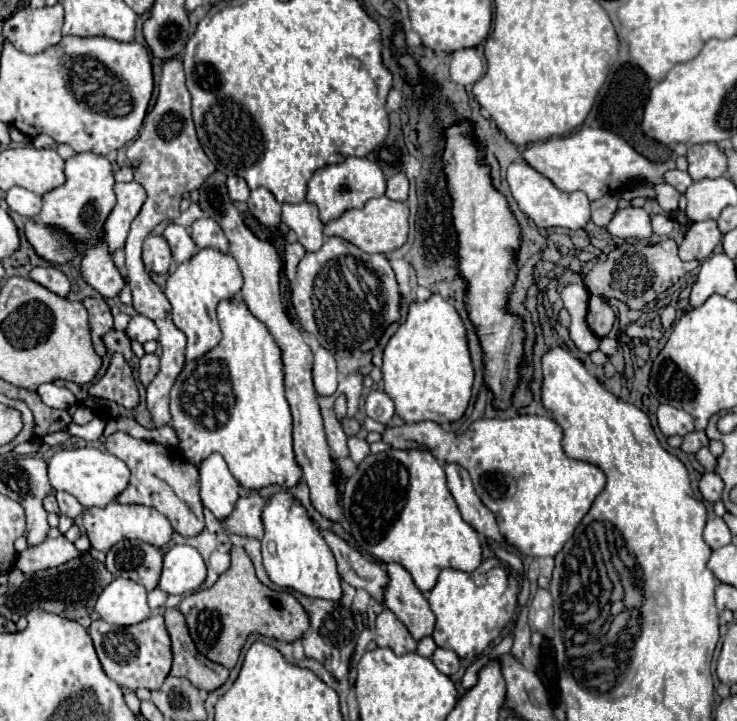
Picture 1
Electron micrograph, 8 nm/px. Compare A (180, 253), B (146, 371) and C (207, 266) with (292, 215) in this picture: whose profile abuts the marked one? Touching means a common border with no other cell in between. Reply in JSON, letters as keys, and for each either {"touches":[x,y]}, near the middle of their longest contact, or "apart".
{"A":"apart","B":"apart","C":"apart"}

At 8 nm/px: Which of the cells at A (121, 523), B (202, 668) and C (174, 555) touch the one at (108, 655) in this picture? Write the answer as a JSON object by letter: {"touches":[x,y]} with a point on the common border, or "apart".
{"A":"apart","B":{"touches":[169,639]},"C":"apart"}

